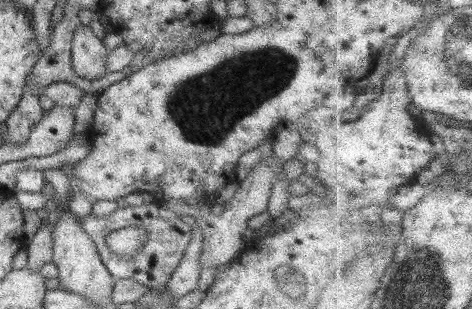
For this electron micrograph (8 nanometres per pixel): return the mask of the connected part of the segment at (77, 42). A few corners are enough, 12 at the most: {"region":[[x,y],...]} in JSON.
{"region":[[90,26],[72,38],[72,65],[83,80],[107,73],[108,48]]}

